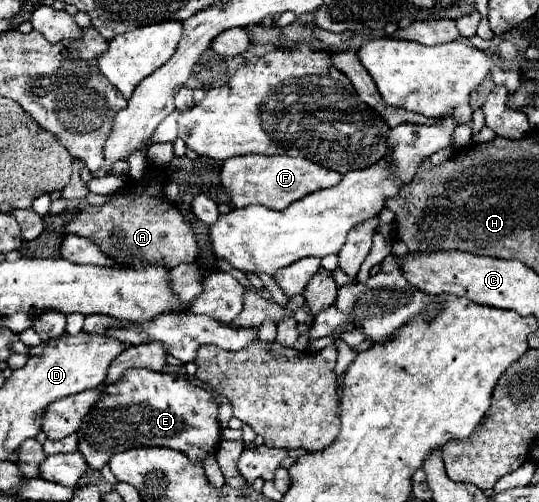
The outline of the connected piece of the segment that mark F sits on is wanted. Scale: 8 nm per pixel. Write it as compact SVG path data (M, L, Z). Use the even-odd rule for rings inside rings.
M254 153L224 161L220 177L236 207L248 207L252 203L258 203L278 211L286 209L290 203L306 197L308 193L334 187L342 179L340 173L326 169L318 163L312 163L304 157L266 157L266 155L254 155Z

